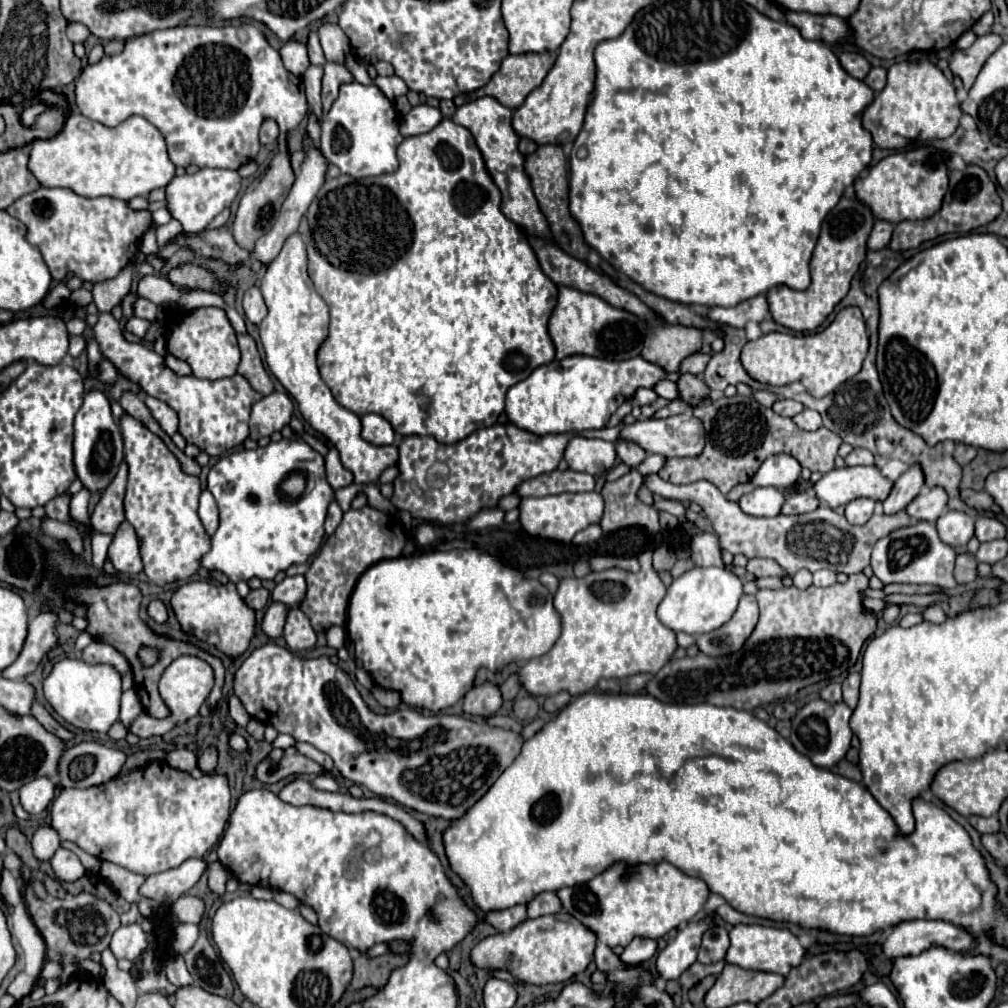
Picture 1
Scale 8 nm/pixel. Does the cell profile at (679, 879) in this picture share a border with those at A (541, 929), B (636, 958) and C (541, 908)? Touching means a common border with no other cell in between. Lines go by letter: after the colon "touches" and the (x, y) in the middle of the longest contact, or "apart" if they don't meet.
A: touches (584, 925)
B: touches (639, 936)
C: touches (559, 901)

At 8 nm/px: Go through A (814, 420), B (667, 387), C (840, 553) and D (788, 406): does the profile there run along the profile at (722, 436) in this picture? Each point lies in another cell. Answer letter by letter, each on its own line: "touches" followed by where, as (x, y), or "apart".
A: touches (802, 428)
B: apart
C: touches (692, 482)
D: touches (780, 414)

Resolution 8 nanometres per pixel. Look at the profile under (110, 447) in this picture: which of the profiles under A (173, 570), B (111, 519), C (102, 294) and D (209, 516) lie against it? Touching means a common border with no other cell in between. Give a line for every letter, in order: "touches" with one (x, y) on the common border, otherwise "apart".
A: touches (122, 439)
B: touches (112, 480)
C: apart
D: apart

